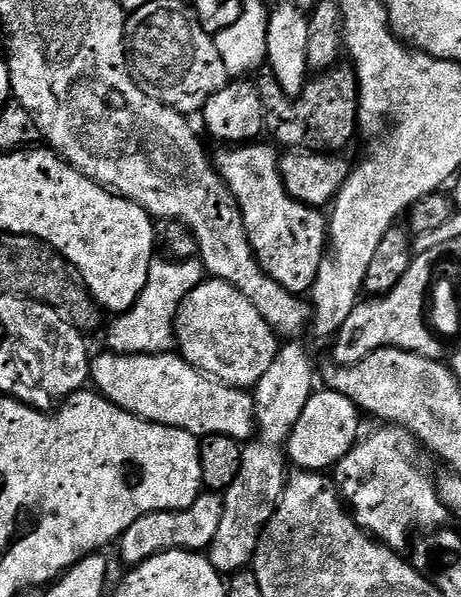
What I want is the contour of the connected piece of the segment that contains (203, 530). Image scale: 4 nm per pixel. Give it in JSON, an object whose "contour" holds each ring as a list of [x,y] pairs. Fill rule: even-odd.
{"contour":[[[205,491],[195,499],[195,503],[186,509],[175,511],[155,511],[151,515],[143,515],[143,519],[135,519],[127,531],[119,538],[119,556],[126,566],[132,567],[151,559],[168,549],[188,549],[205,551],[215,539],[215,531],[219,529],[222,498],[216,492]]]}

